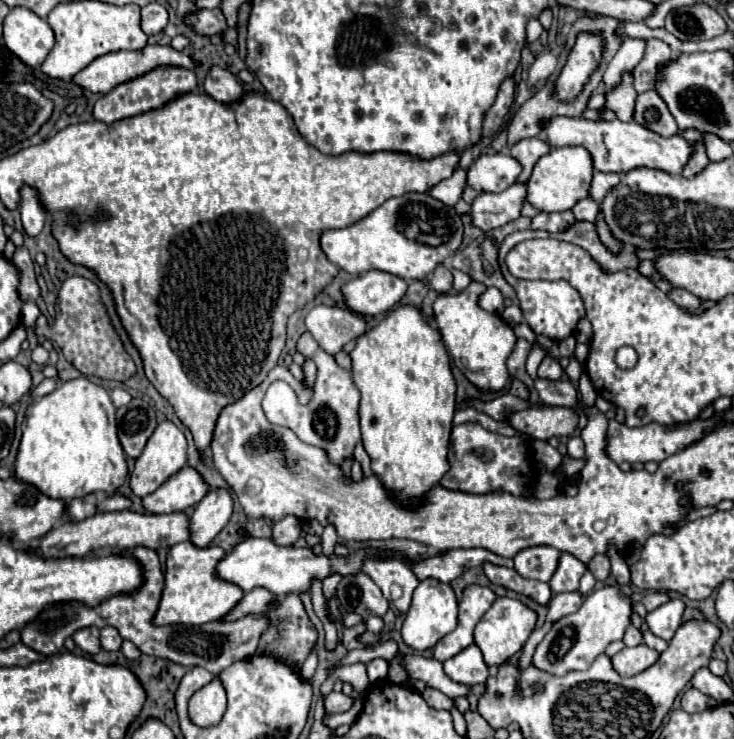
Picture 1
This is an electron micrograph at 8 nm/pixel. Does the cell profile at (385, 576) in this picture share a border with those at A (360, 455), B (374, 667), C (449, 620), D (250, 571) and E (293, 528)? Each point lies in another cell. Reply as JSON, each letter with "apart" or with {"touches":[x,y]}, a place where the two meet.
{"A":"apart","B":"apart","C":{"touches":[412,596]},"D":{"touches":[366,558]},"E":"apart"}

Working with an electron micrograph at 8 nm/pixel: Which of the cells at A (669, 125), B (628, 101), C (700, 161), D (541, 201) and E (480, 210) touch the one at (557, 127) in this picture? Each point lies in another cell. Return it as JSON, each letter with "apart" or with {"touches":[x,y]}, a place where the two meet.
{"A":{"touches":[654,131]},"B":{"touches":[624,121]},"C":{"touches":[687,159]},"D":{"touches":[582,147]},"E":"apart"}

